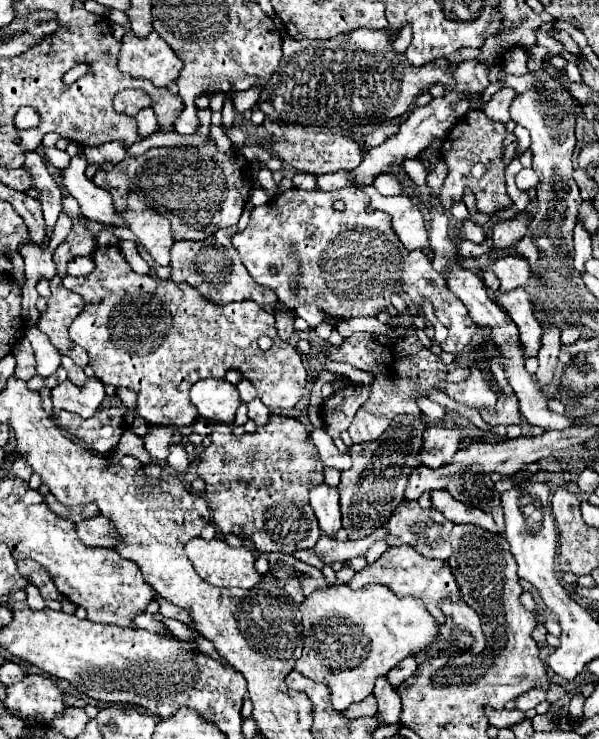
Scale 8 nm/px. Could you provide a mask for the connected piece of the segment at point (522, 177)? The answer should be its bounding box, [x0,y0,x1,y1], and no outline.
[516,168,538,190]

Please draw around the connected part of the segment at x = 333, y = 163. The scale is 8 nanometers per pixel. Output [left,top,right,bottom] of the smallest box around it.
[272,126,362,174]

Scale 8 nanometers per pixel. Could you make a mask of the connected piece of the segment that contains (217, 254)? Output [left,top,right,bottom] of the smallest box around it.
[172,206,280,308]

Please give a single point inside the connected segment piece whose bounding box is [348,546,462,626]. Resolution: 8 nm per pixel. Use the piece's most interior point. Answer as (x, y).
(407, 573)

